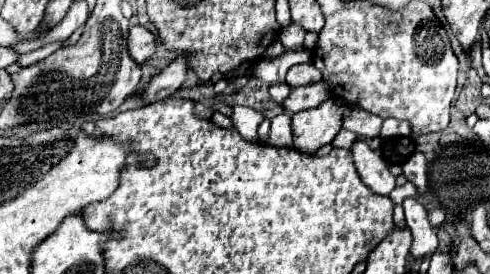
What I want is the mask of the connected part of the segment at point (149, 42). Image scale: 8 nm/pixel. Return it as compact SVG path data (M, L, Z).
M133 26L133 28L129 30L127 48L129 48L131 58L133 58L139 66L155 54L155 46L157 46L157 36L151 34L147 28L143 28L143 26Z

